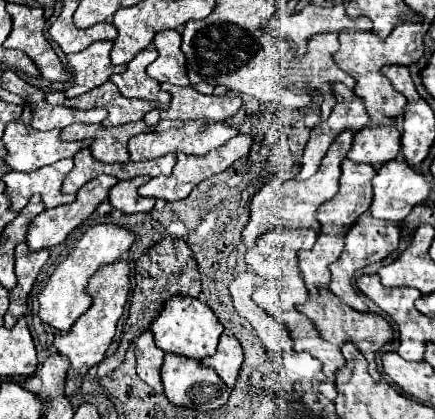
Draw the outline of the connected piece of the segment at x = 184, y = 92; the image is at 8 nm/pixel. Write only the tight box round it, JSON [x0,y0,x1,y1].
[145,83,241,125]

